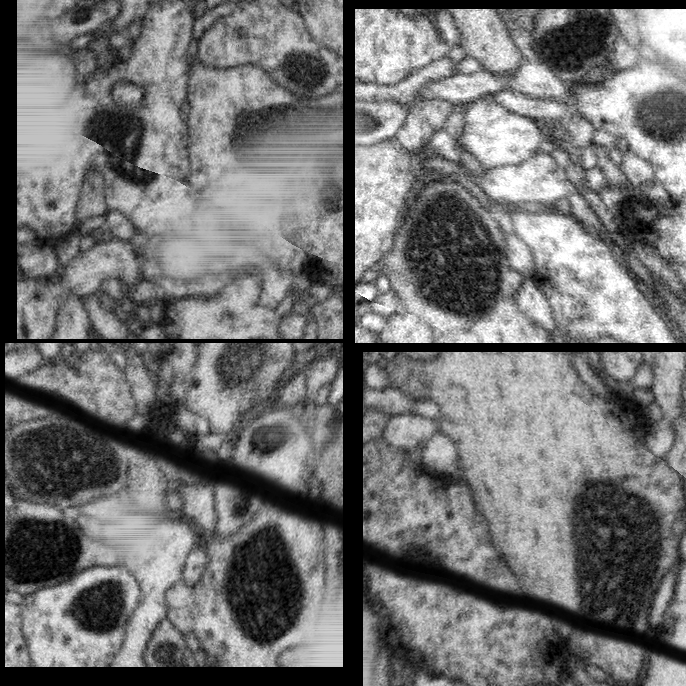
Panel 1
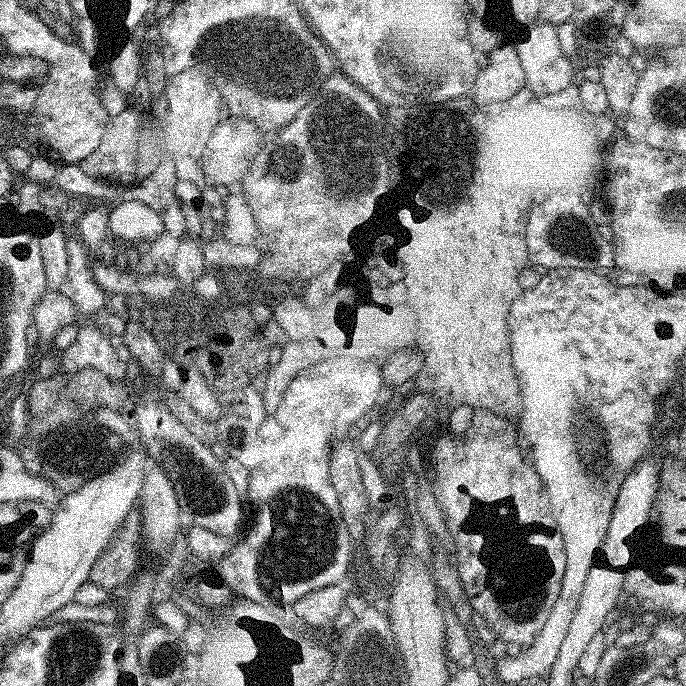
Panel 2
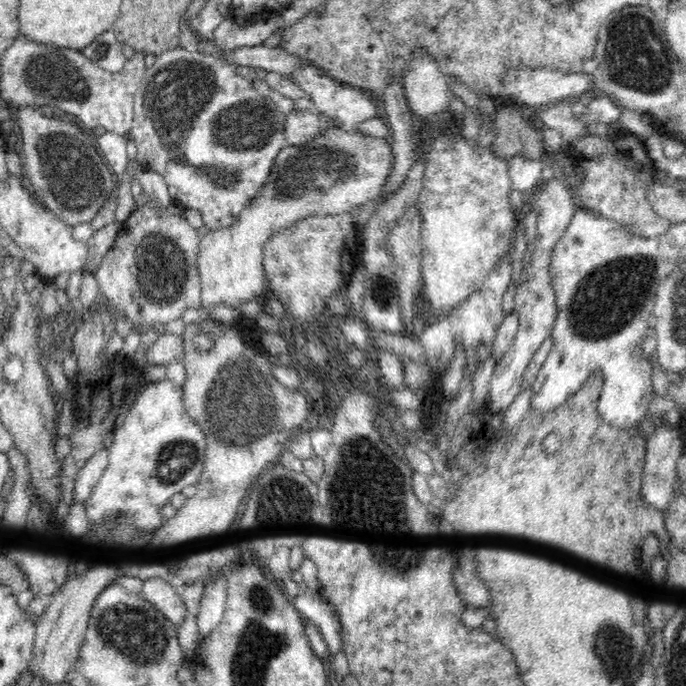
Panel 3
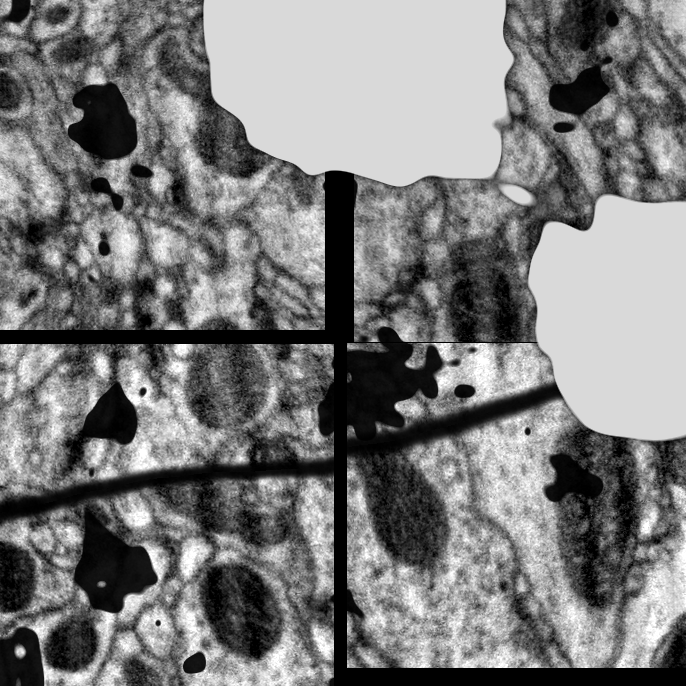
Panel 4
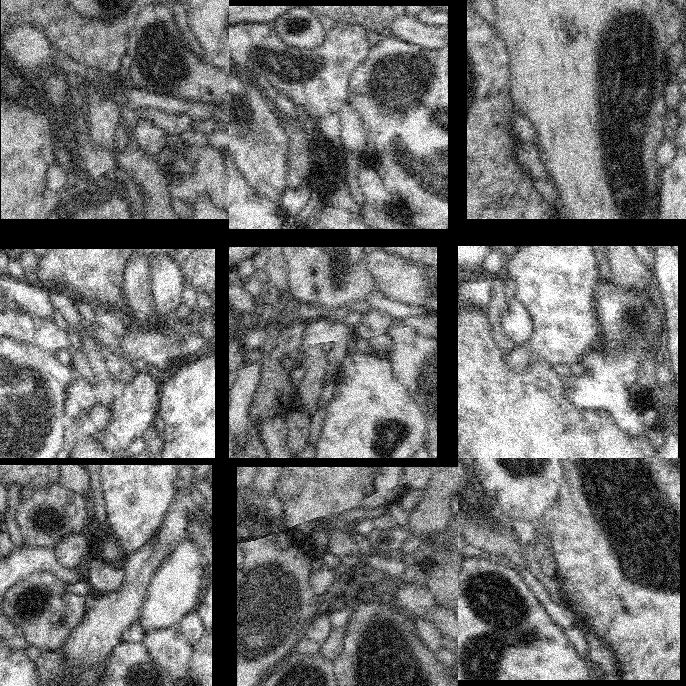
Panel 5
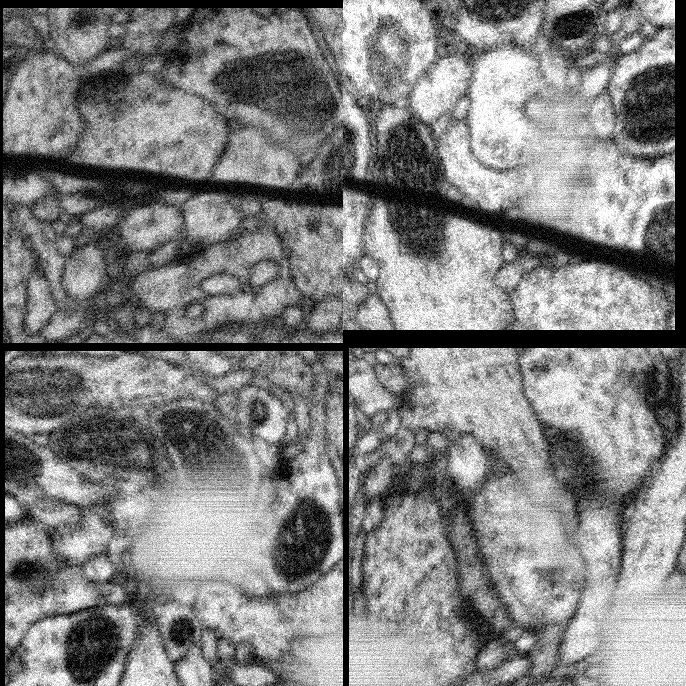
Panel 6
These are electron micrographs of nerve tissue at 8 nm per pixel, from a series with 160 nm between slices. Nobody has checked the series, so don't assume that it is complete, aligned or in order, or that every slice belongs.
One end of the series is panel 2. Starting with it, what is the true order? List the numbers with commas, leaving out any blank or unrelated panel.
2, 6, 1, 4, 5, 3

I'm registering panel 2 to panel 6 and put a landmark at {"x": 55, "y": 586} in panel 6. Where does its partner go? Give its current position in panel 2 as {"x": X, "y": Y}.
{"x": 42, "y": 604}

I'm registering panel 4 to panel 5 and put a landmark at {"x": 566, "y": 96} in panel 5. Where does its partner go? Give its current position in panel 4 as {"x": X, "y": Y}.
{"x": 539, "y": 530}

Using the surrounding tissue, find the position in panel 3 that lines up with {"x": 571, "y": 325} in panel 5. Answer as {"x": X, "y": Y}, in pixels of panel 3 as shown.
{"x": 562, "y": 298}

